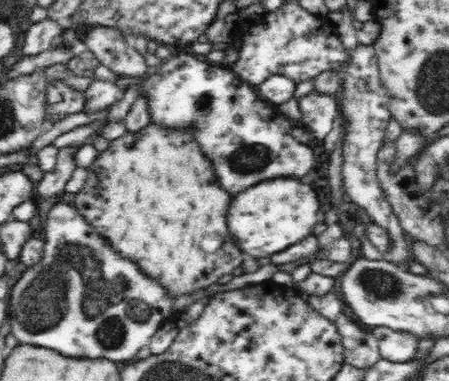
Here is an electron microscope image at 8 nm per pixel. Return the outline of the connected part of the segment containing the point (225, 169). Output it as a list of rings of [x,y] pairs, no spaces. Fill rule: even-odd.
[[[178,55],[176,59],[161,62],[161,66],[153,69],[153,73],[144,79],[140,96],[146,96],[151,122],[162,129],[180,129],[192,127],[194,139],[198,145],[204,145],[204,153],[216,161],[216,173],[220,173],[220,185],[236,197],[236,193],[248,189],[248,185],[256,185],[256,181],[264,181],[264,177],[296,177],[308,175],[314,167],[314,152],[306,144],[301,144],[292,137],[294,128],[291,119],[286,118],[276,109],[268,109],[263,99],[254,95],[254,87],[242,80],[233,71],[220,67],[212,67],[204,61],[198,61],[194,55]]]

